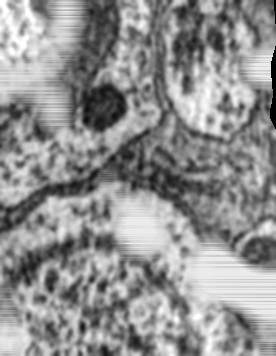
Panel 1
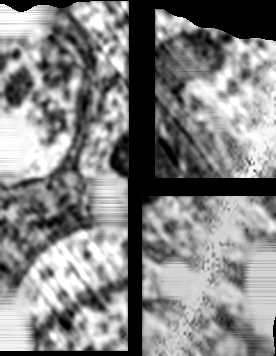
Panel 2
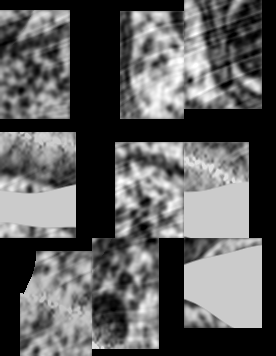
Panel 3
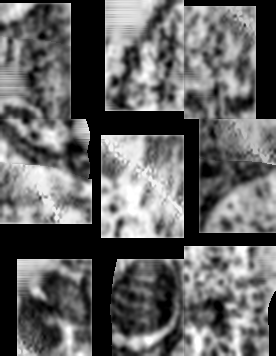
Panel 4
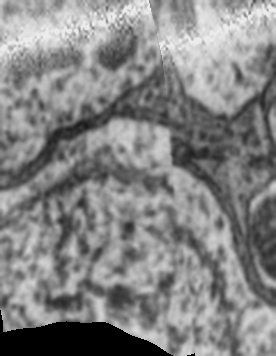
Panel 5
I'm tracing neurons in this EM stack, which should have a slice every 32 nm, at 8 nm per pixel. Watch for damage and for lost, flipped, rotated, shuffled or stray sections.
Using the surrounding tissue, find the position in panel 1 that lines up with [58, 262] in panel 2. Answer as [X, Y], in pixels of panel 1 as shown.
[166, 224]

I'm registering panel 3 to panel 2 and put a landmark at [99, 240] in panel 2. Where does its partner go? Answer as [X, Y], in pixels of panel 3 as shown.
[32, 232]

